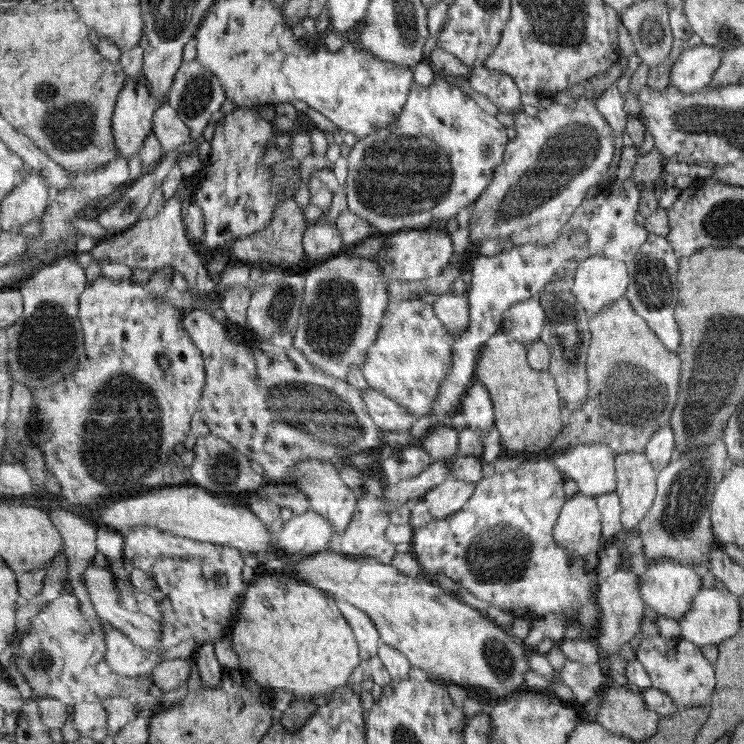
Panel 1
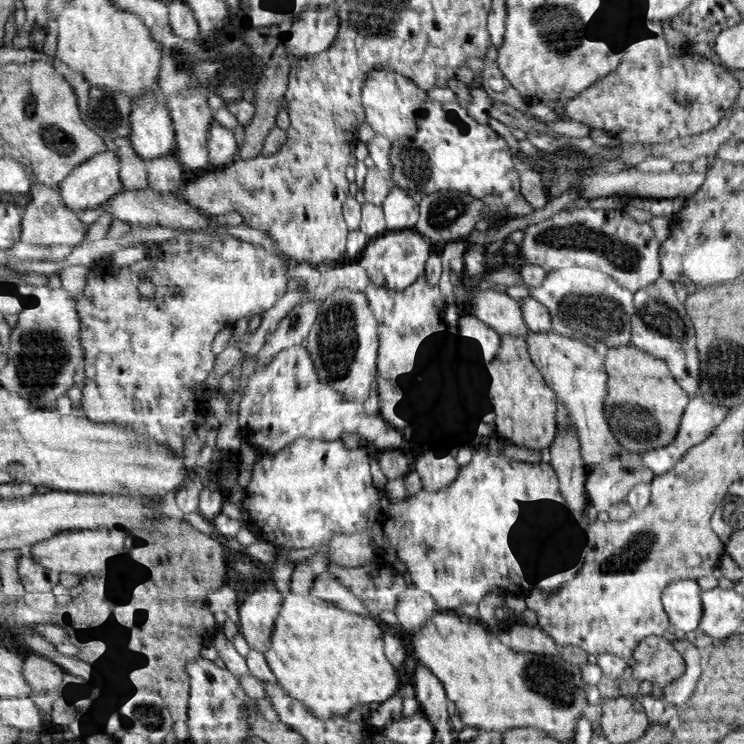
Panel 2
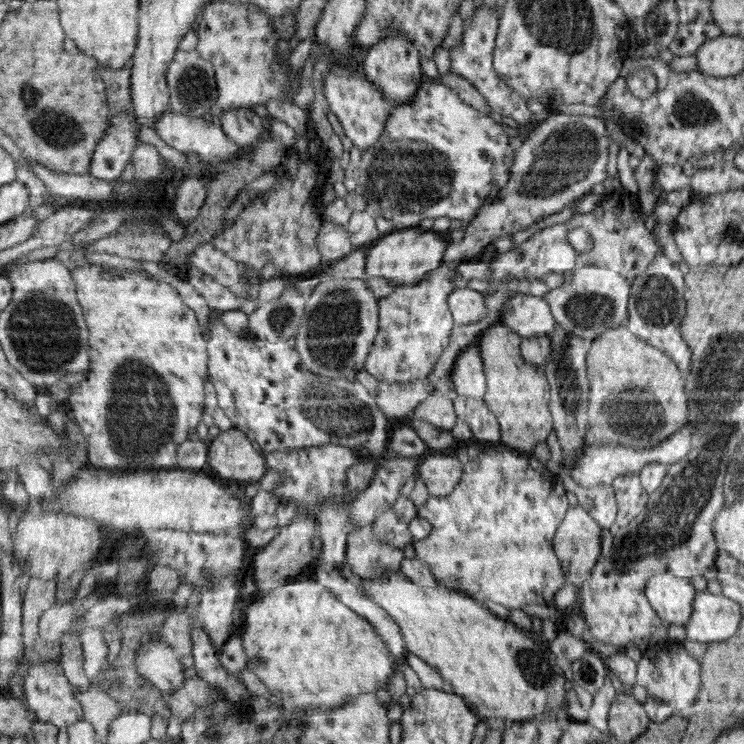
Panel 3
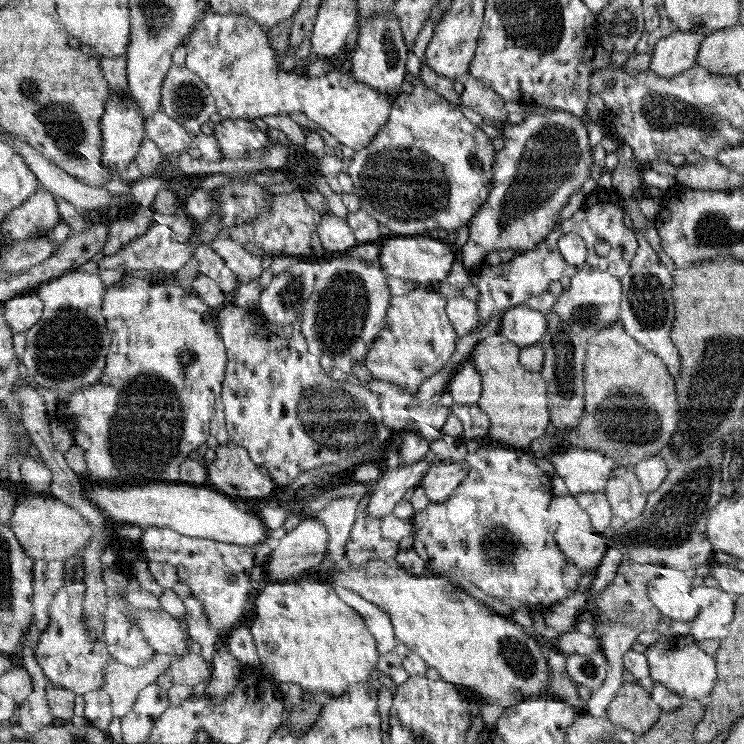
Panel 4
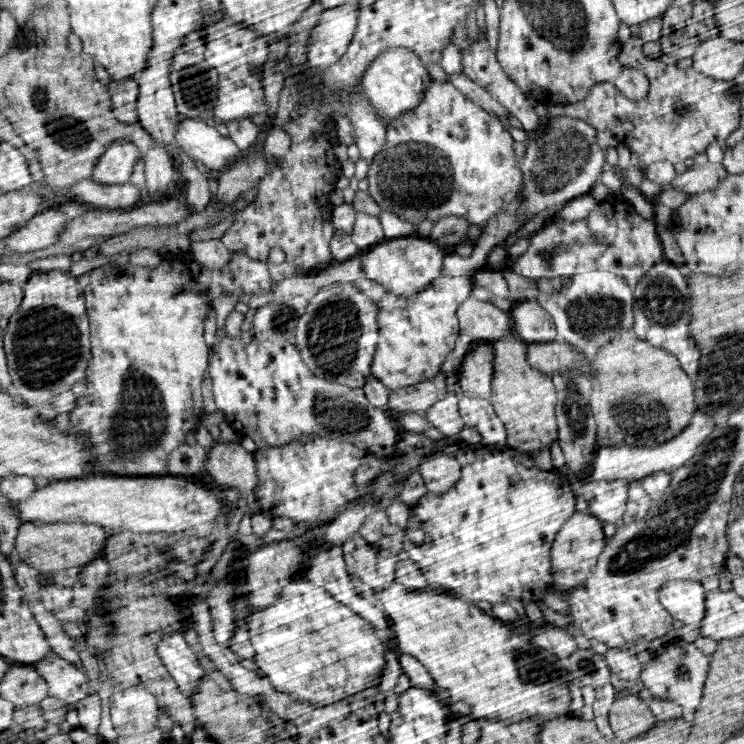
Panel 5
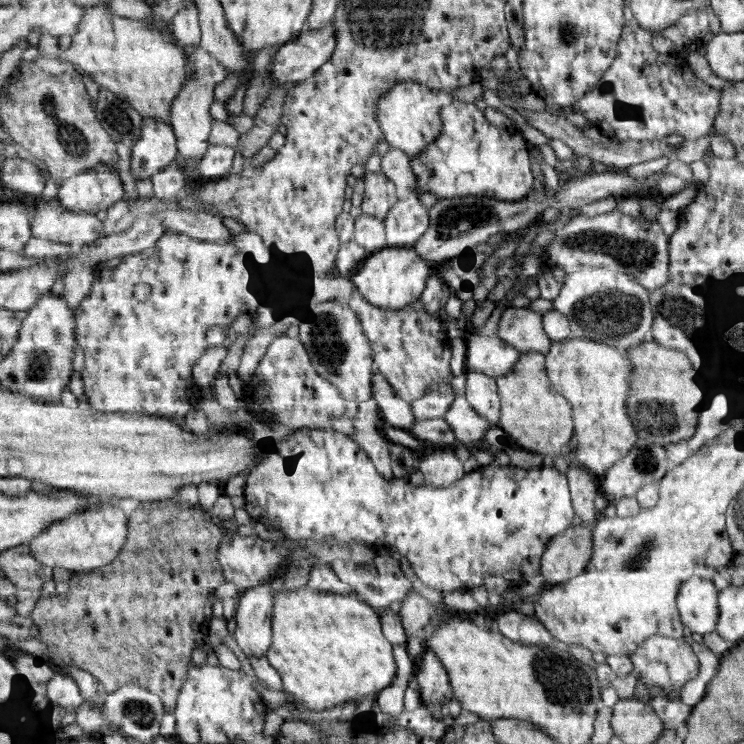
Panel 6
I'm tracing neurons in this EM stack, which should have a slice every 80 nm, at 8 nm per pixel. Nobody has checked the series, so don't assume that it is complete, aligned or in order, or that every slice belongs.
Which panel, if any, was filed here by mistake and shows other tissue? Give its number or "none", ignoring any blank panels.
none

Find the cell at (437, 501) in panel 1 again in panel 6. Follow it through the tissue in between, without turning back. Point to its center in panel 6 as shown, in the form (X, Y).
(444, 469)

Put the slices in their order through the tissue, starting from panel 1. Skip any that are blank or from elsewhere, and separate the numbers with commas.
1, 4, 3, 5, 2, 6

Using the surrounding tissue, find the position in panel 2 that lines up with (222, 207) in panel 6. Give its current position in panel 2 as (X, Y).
(233, 199)

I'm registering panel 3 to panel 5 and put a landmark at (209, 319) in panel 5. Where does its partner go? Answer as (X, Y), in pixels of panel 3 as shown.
(204, 320)

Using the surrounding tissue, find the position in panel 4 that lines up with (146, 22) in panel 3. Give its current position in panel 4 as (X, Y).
(142, 25)

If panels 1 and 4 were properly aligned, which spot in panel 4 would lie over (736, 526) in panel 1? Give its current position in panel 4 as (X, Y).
(727, 537)

